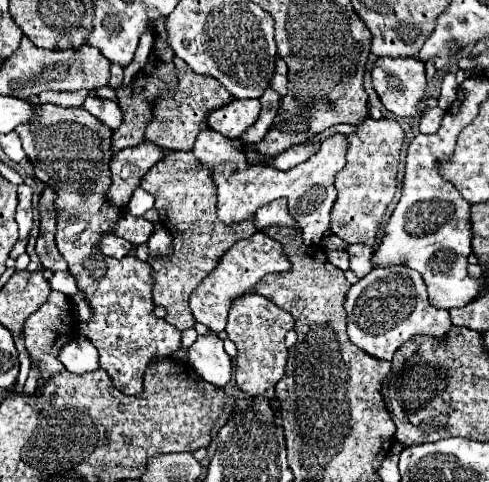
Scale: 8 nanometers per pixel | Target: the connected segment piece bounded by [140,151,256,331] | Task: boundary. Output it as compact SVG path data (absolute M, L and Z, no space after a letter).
M172 151L170 155L164 157L164 161L158 161L144 177L140 187L144 191L148 191L150 195L154 195L156 199L156 209L160 213L160 223L172 233L174 239L174 253L170 257L164 259L148 259L148 263L154 269L154 303L166 309L166 321L172 323L174 327L178 327L180 331L192 329L196 319L192 317L190 305L188 305L188 297L190 293L202 283L202 279L212 273L212 269L218 265L220 257L240 239L250 239L256 233L254 221L246 219L238 225L224 225L218 215L216 215L216 187L210 179L210 169L202 167L200 161L194 157L192 151Z

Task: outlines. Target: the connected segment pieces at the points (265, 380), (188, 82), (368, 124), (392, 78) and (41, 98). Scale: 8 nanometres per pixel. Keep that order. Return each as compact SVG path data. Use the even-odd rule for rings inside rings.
M258 293L244 295L232 303L226 333L238 347L238 355L234 359L236 383L244 393L254 397L264 395L282 379L288 359L284 337L290 329L294 329L294 317Z
M178 57L174 59L174 63L178 69L176 71L178 73L178 89L176 89L176 93L168 93L160 101L156 101L154 119L150 121L150 125L146 129L146 139L154 141L156 145L162 145L162 147L192 149L198 133L208 127L208 123L206 123L208 113L228 105L234 97L216 79L194 73L192 69L188 69L188 63L180 61Z
M366 119L358 125L358 131L348 135L348 163L346 169L336 175L338 199L332 209L330 231L342 237L346 243L374 245L380 221L386 213L384 205L392 203L396 193L398 159L404 145L404 131L394 119ZM382 205L382 207L380 207ZM376 225L376 227L374 227Z
M380 57L372 69L372 81L382 105L390 113L396 117L414 117L418 113L418 103L426 91L425 64L418 57Z
M44 91L36 97L36 103L52 103L52 105L60 105L60 107L82 107L84 99L88 95L94 95L94 91Z

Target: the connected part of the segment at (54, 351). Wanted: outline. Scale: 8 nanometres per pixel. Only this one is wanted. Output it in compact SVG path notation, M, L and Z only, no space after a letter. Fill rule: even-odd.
M52 291L48 301L34 313L28 317L26 325L24 325L24 339L26 339L26 349L30 351L32 357L32 367L38 367L40 371L40 379L38 379L38 389L36 395L40 397L40 389L48 383L48 379L56 373L64 371L64 365L58 361L58 355L62 351L62 347L66 343L70 343L76 337L76 325L78 325L78 317L72 309L72 301L68 295L60 293L60 291ZM64 319L70 319L70 323L64 323Z

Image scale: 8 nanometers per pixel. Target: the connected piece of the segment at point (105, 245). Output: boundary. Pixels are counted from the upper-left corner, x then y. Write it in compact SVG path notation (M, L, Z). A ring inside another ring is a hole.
M106 235L104 241L100 241L100 249L104 255L108 257L114 257L114 259L122 259L128 255L128 251L132 249L134 245L122 237L116 237L116 235Z

